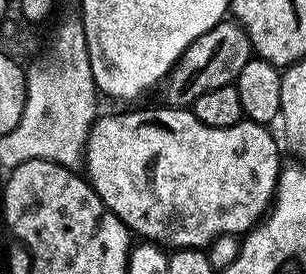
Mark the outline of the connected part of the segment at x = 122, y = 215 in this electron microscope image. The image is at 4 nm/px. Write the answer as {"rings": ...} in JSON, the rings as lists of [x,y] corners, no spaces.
{"rings":[[[162,105],[161,110],[133,109],[137,108],[126,109],[129,110],[126,114],[102,113],[96,119],[90,128],[89,139],[86,140],[83,167],[85,166],[84,173],[87,175],[87,181],[99,196],[99,200],[103,200],[103,204],[107,204],[107,208],[111,212],[115,212],[115,216],[119,216],[119,220],[123,220],[123,224],[128,226],[138,239],[155,242],[162,248],[195,250],[208,247],[209,243],[224,234],[244,236],[265,217],[269,207],[273,204],[273,194],[277,190],[277,178],[281,175],[283,165],[281,154],[277,151],[277,142],[273,139],[273,134],[269,131],[272,129],[268,125],[242,120],[231,128],[211,128],[199,121],[189,108]]]}

